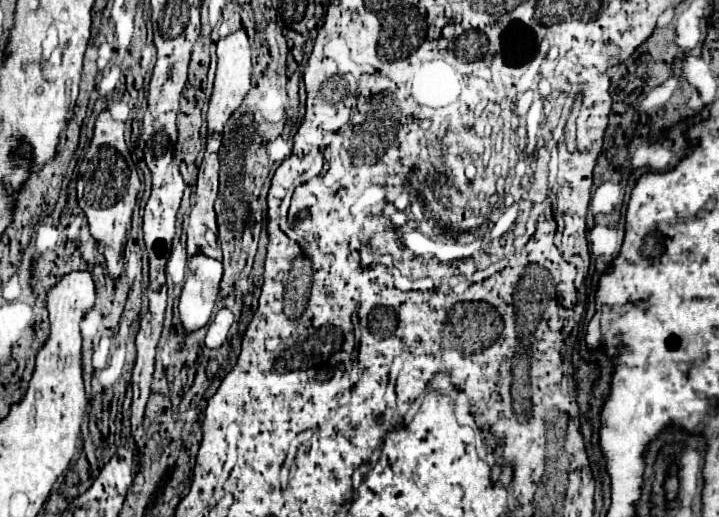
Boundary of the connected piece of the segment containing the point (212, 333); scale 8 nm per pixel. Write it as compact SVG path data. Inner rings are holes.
M220 309L220 311L216 313L214 321L212 321L210 327L208 327L208 333L206 333L206 339L204 339L206 347L218 349L218 347L226 341L232 323L234 323L234 315L230 313L230 309Z

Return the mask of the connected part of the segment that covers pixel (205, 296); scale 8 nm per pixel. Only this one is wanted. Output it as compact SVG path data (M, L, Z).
M202 253L188 257L188 277L180 295L180 321L184 329L196 331L204 327L212 315L222 279L222 263Z

